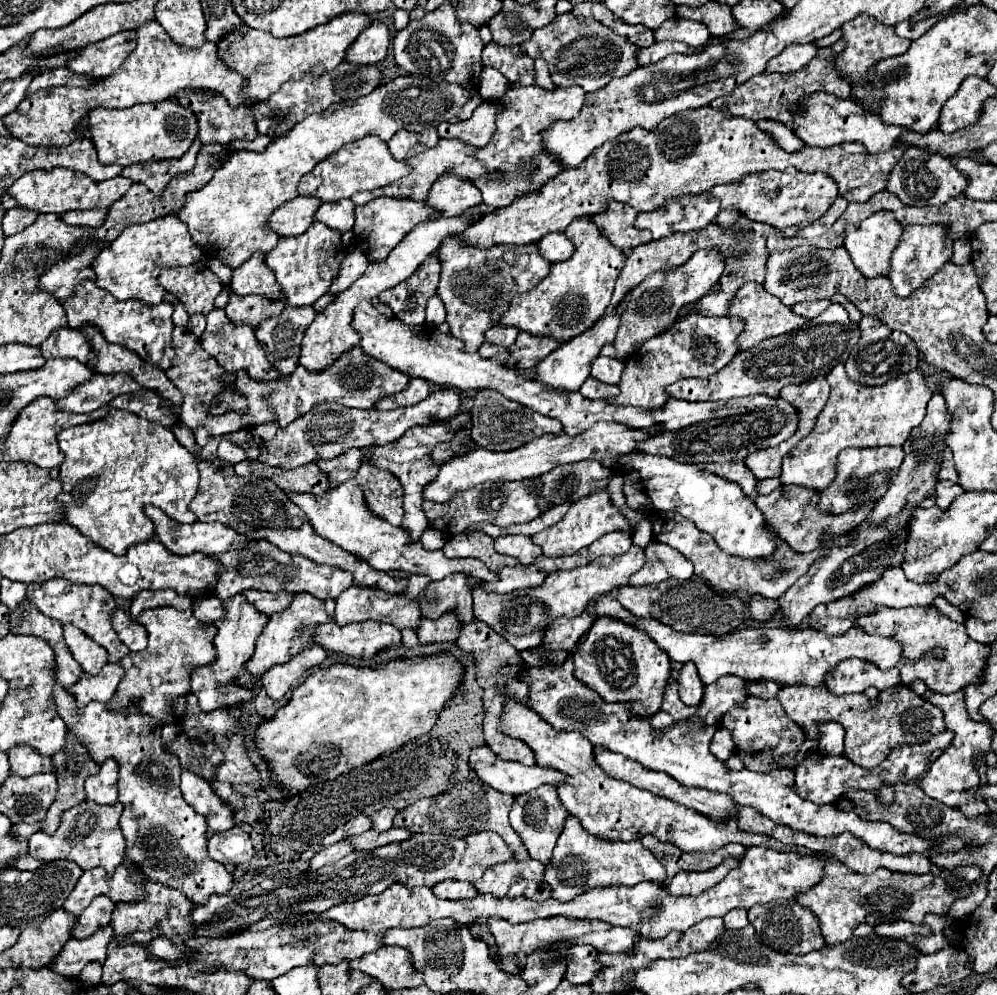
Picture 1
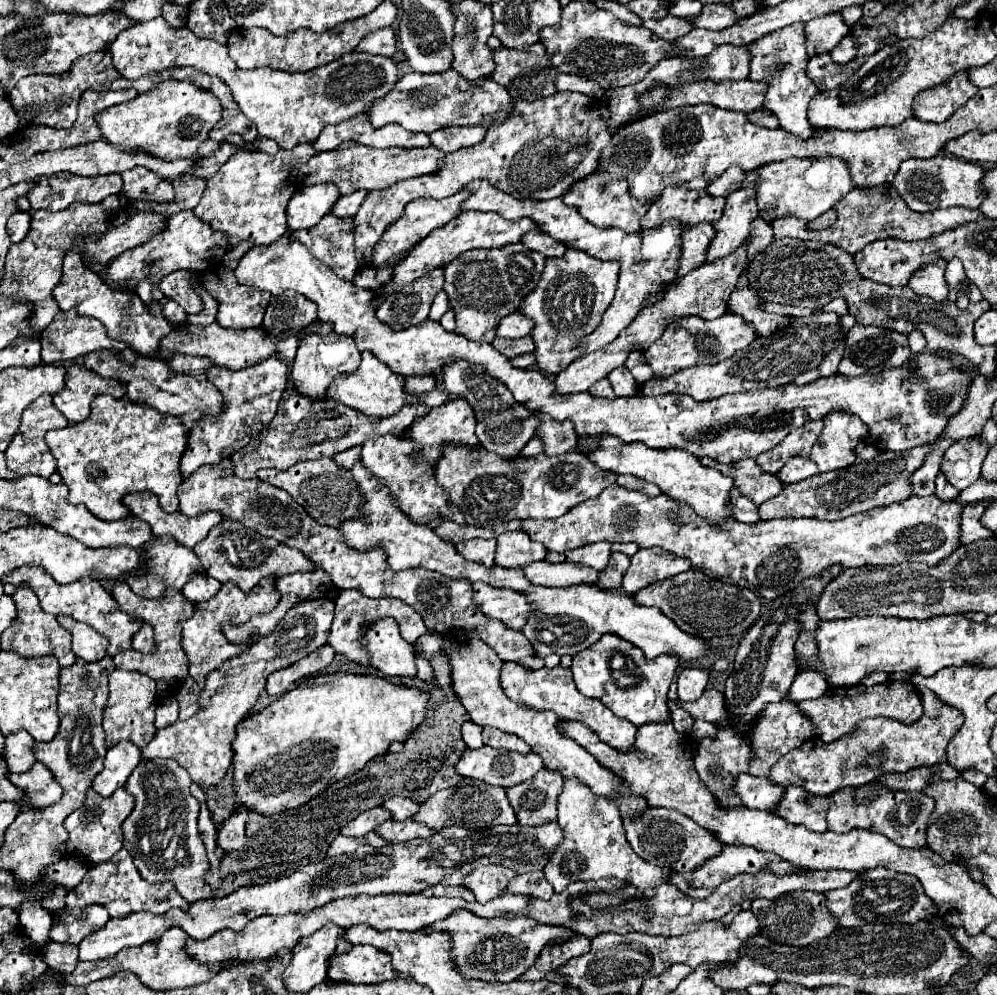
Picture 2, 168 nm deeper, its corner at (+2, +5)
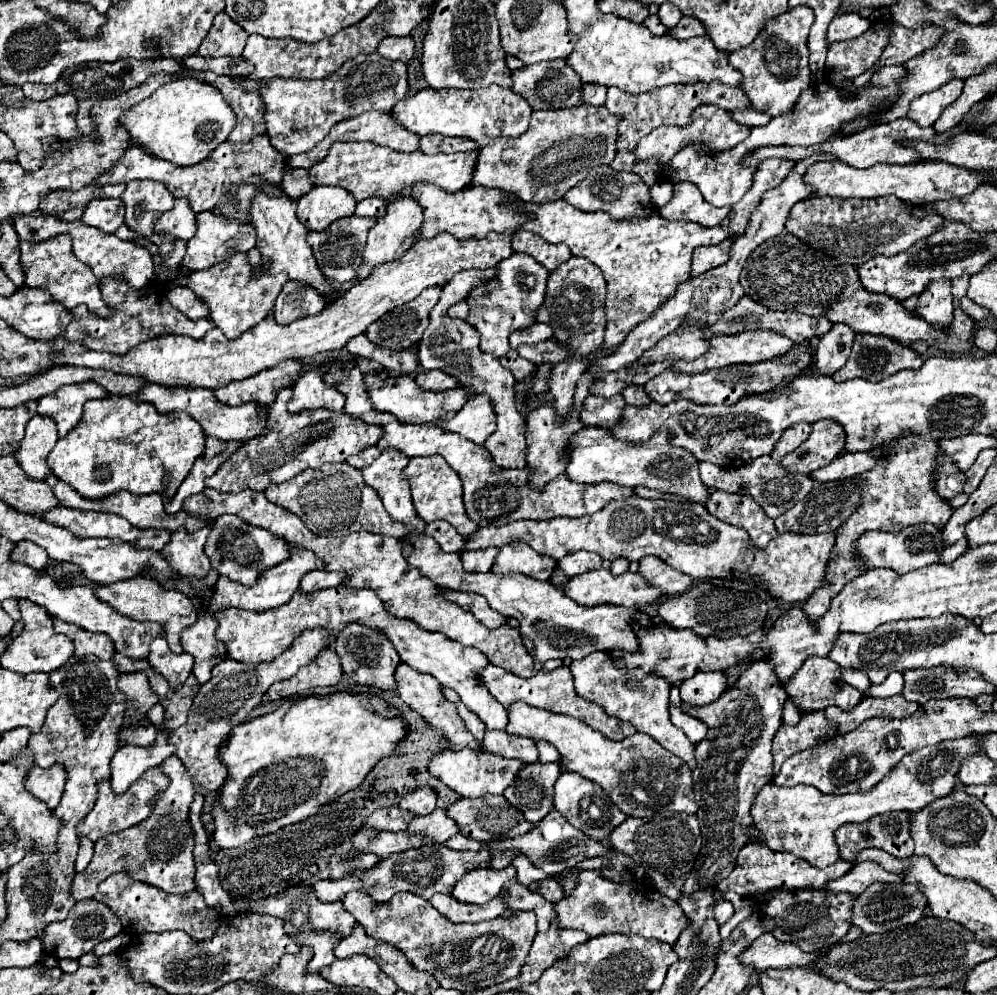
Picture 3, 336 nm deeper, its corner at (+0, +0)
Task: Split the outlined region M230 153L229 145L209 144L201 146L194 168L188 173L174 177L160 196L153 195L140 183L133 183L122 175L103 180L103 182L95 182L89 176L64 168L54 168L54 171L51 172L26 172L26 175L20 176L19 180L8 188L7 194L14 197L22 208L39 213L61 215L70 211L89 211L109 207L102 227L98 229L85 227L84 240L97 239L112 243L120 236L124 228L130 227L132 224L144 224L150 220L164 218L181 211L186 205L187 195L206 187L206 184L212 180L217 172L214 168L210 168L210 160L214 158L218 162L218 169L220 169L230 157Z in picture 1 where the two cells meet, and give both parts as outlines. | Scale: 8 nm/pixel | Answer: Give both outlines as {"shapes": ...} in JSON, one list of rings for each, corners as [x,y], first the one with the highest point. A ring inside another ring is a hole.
{"shapes":[[[[209,144],[201,146],[194,168],[188,173],[174,177],[160,196],[153,195],[152,192],[147,191],[147,188],[140,185],[140,183],[133,183],[128,192],[126,192],[126,195],[116,200],[112,206],[109,206],[109,212],[102,227],[98,229],[85,227],[84,240],[97,239],[112,243],[113,240],[116,240],[116,238],[120,236],[124,228],[130,227],[132,224],[144,224],[150,220],[164,218],[181,211],[186,205],[187,195],[206,187],[206,184],[212,180],[215,172],[217,172],[214,168],[210,168],[210,160],[214,158],[214,160],[218,162],[218,169],[220,169],[224,162],[230,157],[230,153],[231,149],[229,145]]],[[[54,168],[54,171],[26,172],[20,176],[7,190],[9,196],[17,200],[17,204],[31,211],[39,213],[65,214],[70,211],[89,211],[112,206],[116,200],[126,195],[133,182],[124,176],[116,176],[95,182],[89,176],[79,172],[73,172],[64,168]]]]}

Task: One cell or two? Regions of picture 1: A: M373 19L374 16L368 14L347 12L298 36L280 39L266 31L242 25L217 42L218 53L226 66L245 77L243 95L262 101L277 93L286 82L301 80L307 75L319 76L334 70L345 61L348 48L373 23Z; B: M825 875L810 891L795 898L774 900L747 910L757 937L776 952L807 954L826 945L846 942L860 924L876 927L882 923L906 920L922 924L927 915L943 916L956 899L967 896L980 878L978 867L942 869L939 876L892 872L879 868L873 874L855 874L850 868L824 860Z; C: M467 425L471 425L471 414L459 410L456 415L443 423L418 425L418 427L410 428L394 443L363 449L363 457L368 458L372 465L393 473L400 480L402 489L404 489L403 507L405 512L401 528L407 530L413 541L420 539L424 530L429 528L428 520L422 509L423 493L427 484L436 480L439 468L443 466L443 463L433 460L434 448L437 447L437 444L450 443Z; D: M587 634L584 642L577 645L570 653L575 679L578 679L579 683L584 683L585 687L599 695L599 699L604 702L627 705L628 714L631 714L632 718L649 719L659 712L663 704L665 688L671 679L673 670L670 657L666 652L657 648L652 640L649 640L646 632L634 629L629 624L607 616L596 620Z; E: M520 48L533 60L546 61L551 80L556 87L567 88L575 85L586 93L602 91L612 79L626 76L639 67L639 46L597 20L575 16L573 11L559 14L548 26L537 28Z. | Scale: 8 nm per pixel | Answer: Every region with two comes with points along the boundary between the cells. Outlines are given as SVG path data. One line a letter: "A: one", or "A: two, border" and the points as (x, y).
A: one
B: two, border (794, 898), (805, 905), (818, 919), (821, 935), (827, 944)
C: one
D: one
E: one

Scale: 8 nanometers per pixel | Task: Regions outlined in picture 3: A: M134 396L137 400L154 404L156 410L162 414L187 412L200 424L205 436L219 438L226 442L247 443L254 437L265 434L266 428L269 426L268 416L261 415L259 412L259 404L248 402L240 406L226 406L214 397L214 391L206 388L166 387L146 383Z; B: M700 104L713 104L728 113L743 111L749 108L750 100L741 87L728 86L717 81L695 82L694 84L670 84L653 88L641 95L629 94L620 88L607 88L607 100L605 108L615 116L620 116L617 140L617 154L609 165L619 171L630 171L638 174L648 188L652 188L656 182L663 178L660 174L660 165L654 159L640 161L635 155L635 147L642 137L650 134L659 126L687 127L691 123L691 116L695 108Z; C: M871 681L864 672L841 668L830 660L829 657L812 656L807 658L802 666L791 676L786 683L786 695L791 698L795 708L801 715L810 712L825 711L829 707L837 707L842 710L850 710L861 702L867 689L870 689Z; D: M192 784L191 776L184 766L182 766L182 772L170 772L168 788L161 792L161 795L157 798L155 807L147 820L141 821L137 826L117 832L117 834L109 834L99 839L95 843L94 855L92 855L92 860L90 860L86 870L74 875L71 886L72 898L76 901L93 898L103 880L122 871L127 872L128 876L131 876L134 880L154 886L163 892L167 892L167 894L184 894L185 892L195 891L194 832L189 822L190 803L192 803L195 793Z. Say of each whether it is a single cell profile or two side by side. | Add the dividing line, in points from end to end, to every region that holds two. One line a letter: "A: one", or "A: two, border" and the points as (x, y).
A: one
B: one
C: two, border (841, 668), (841, 679), (864, 693)
D: one

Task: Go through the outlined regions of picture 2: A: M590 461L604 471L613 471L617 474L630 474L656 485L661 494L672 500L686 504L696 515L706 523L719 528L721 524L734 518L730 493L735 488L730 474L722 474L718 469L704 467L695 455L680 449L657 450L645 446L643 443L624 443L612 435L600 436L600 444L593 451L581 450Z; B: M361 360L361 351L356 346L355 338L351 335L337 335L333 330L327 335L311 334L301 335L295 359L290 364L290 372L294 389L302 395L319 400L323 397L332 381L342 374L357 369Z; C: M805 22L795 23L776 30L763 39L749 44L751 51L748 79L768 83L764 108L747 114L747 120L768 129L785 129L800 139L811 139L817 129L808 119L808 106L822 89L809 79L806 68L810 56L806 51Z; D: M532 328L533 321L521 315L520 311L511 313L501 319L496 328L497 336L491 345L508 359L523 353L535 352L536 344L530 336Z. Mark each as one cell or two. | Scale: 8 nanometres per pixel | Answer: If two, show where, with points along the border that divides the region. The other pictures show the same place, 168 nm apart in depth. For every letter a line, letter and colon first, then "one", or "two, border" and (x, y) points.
A: one
B: one
C: two, border (764, 108), (767, 108), (778, 119), (780, 127)
D: two, border (529, 334), (520, 338), (497, 336)

